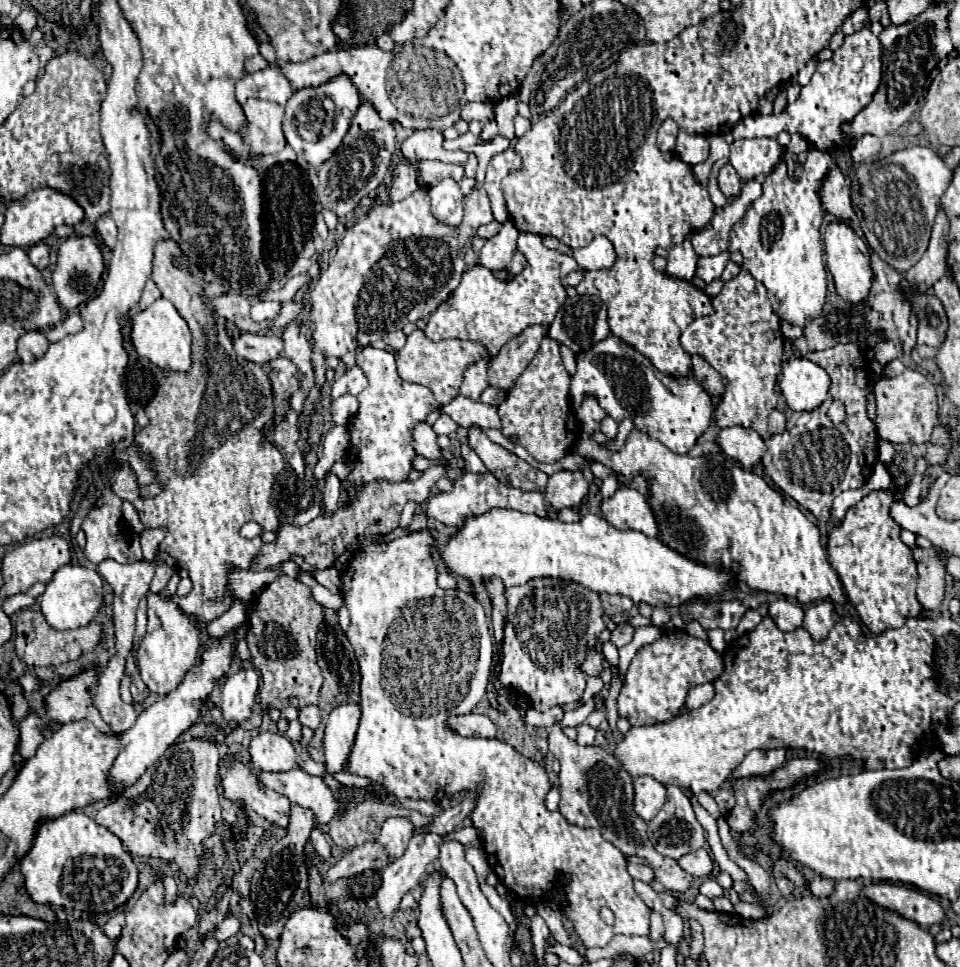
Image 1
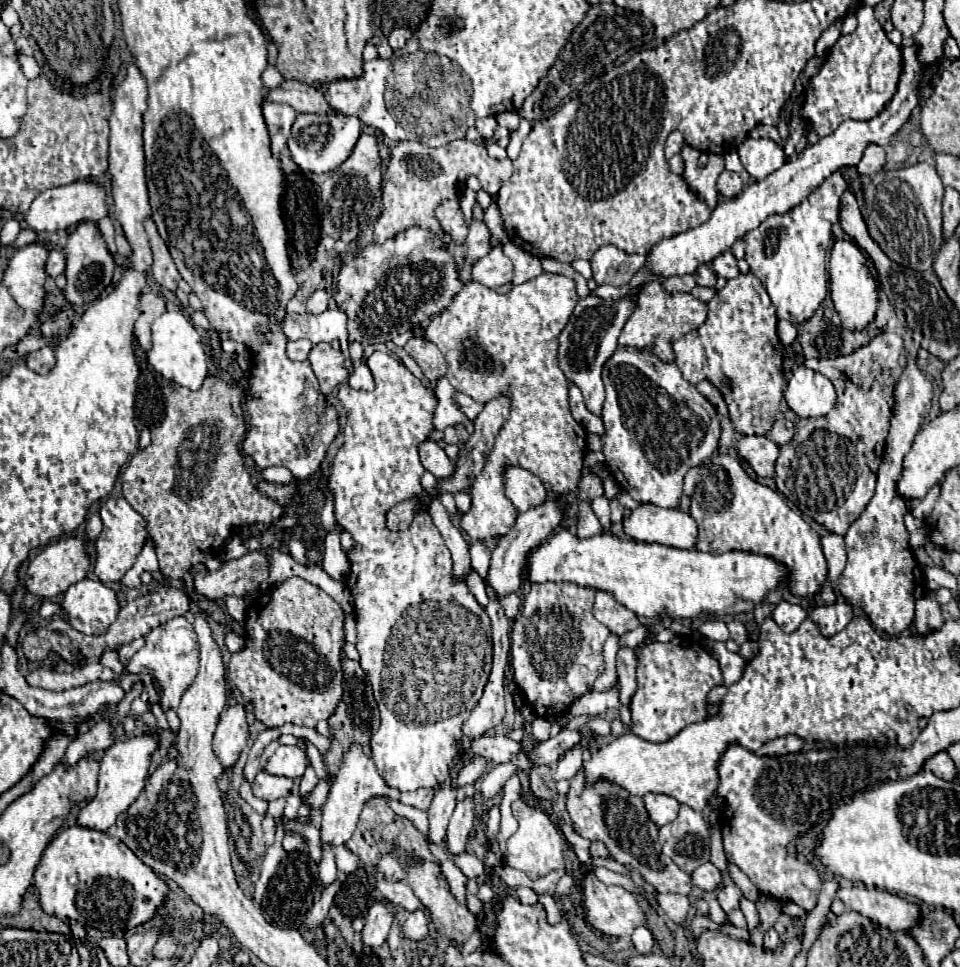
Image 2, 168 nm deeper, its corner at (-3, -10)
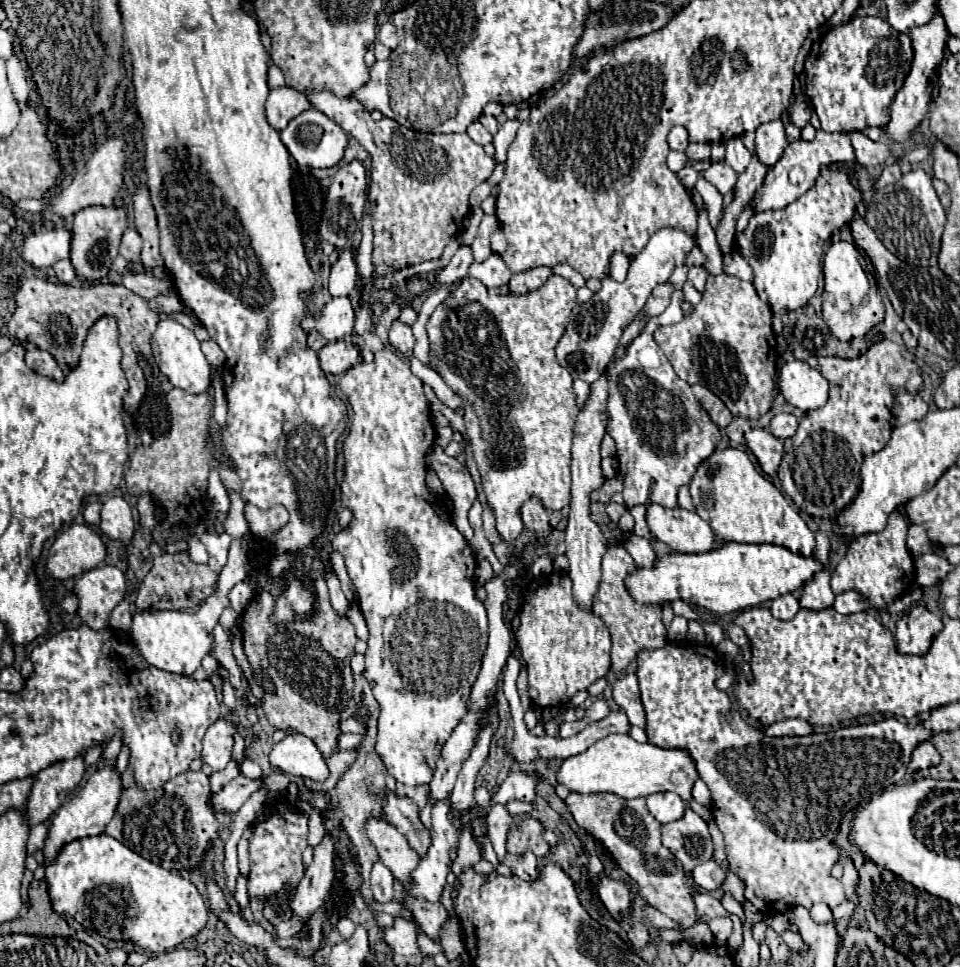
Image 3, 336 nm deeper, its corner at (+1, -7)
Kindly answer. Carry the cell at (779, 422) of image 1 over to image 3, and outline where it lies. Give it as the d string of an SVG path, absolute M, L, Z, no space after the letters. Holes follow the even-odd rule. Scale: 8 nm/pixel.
M775 415L771 419L771 425L769 425L769 433L777 439L787 439L787 437L793 437L797 431L797 417L795 415Z

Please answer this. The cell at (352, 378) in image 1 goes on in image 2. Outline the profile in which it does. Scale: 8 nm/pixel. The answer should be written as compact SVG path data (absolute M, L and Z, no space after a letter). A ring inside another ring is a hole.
M361 362L357 368L353 368L353 372L347 378L347 384L351 388L355 388L355 390L367 390L367 392L371 392L375 388L375 382L373 382L369 366L365 362Z

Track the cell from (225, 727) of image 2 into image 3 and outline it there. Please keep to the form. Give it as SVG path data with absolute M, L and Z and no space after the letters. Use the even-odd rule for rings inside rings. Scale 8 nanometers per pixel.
M219 719L217 723L213 723L205 737L203 737L203 753L201 759L213 769L213 771L221 771L227 767L227 763L231 761L231 753L233 753L233 743L235 743L235 735L237 727L227 721L227 719Z

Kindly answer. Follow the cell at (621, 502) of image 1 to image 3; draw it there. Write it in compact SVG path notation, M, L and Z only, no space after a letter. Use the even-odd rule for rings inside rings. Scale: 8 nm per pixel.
M657 503L647 505L647 527L649 531L673 551L679 553L703 553L717 547L715 535L695 511L667 509Z

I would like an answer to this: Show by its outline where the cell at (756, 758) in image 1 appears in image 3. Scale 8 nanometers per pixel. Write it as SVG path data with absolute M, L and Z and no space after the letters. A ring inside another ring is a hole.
M785 719L765 729L767 737L797 737L797 735L803 737L811 733L813 733L813 727L809 727L809 723L805 723L803 719Z

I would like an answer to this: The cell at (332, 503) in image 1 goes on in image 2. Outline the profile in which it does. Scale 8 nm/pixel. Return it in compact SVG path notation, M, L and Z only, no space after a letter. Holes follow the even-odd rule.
M335 526L335 530L327 534L325 544L323 544L325 546L325 550L323 550L323 570L333 580L345 580L349 576L349 560L347 560L345 552L341 550L339 532L341 532L341 528Z

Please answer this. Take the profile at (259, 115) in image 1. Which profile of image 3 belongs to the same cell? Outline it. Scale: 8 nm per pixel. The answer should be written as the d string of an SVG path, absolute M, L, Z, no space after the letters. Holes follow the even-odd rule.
M283 85L283 87L271 89L267 97L267 103L265 103L267 121L275 131L283 131L293 117L307 111L309 107L311 103L305 99L305 93L299 93Z

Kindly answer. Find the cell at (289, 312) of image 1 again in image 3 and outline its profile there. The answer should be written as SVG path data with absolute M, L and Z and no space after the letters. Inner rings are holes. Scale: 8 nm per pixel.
M349 249L349 251L343 251L339 255L339 261L331 267L331 275L329 275L329 293L333 297L337 295L349 295L355 287L355 281L357 281L357 265L355 265L355 259L353 259L355 251Z

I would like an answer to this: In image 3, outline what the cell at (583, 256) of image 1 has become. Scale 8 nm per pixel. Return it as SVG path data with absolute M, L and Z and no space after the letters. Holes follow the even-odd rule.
M613 253L609 261L609 277L615 281L625 281L629 269L629 257L625 253Z

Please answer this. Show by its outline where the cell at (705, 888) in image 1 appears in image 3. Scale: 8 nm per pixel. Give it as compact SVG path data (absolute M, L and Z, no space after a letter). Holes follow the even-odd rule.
M715 917L707 925L709 925L709 929L713 931L713 935L717 939L725 939L727 941L731 937L731 933L733 933L733 923L731 923L729 917Z

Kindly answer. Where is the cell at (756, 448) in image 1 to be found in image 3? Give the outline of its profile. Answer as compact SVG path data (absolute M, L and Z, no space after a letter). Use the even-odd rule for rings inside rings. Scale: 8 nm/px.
M751 429L745 433L745 443L757 457L763 473L775 475L783 457L783 441L765 429Z

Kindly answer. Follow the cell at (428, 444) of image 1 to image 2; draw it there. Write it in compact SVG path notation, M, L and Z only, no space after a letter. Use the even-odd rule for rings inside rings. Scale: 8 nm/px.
M433 440L423 442L419 446L419 456L421 456L421 464L425 466L425 470L429 470L435 478L443 480L443 478L453 476L455 464L449 460L445 450L437 442L433 442Z

